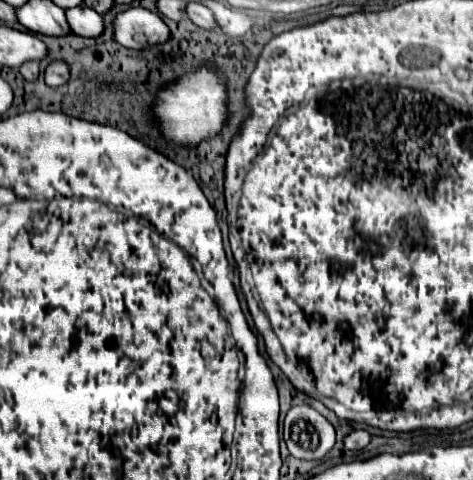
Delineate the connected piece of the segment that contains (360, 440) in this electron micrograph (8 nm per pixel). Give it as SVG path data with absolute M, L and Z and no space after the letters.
M354 430L350 436L346 436L344 446L348 450L364 450L370 444L370 440L372 440L372 436L366 430Z

